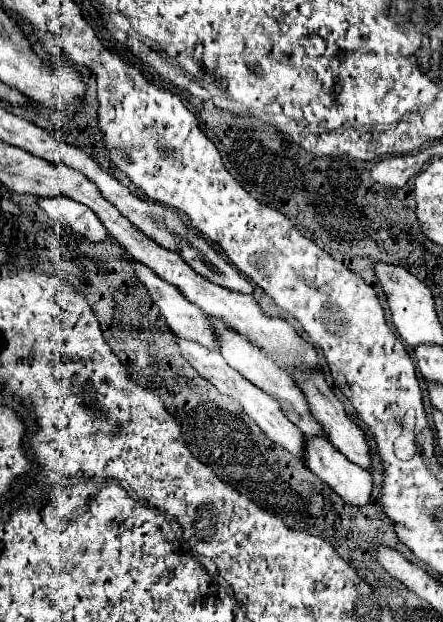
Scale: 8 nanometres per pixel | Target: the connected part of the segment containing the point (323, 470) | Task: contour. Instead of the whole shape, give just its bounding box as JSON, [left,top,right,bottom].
[306,438,372,506]

